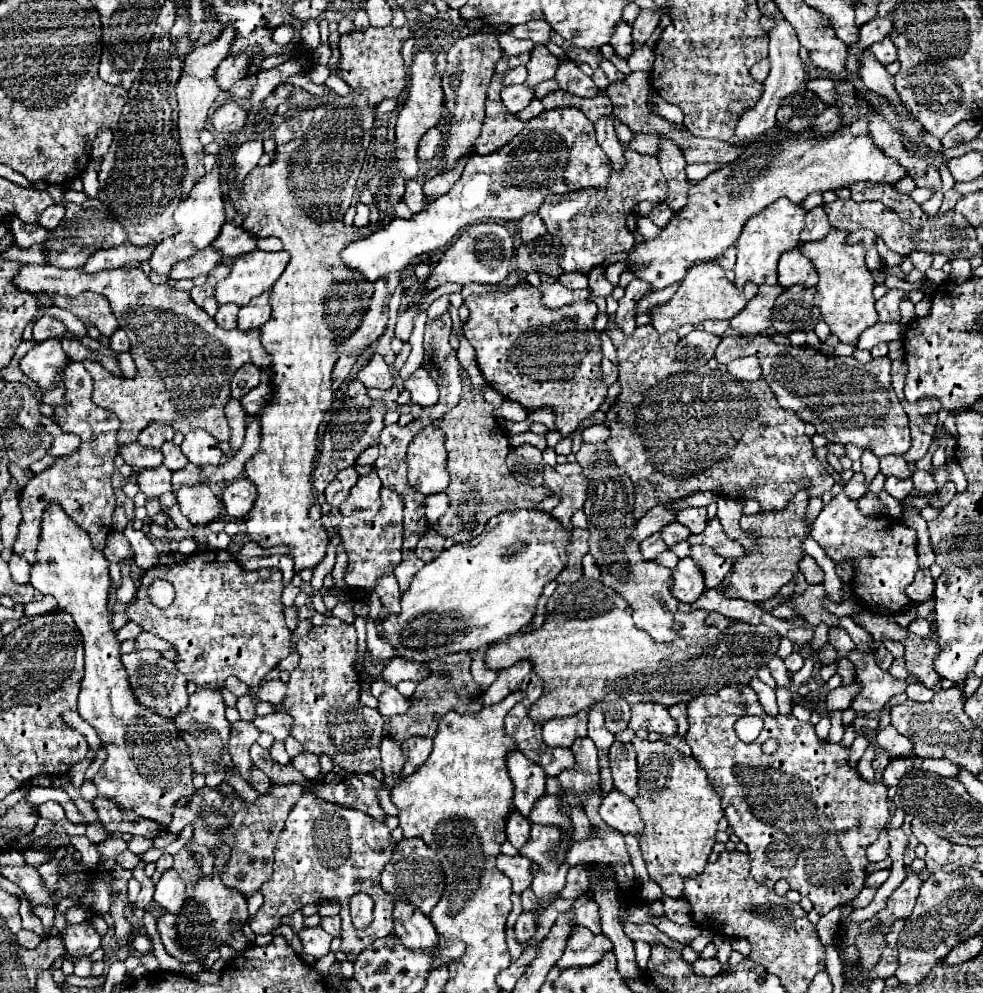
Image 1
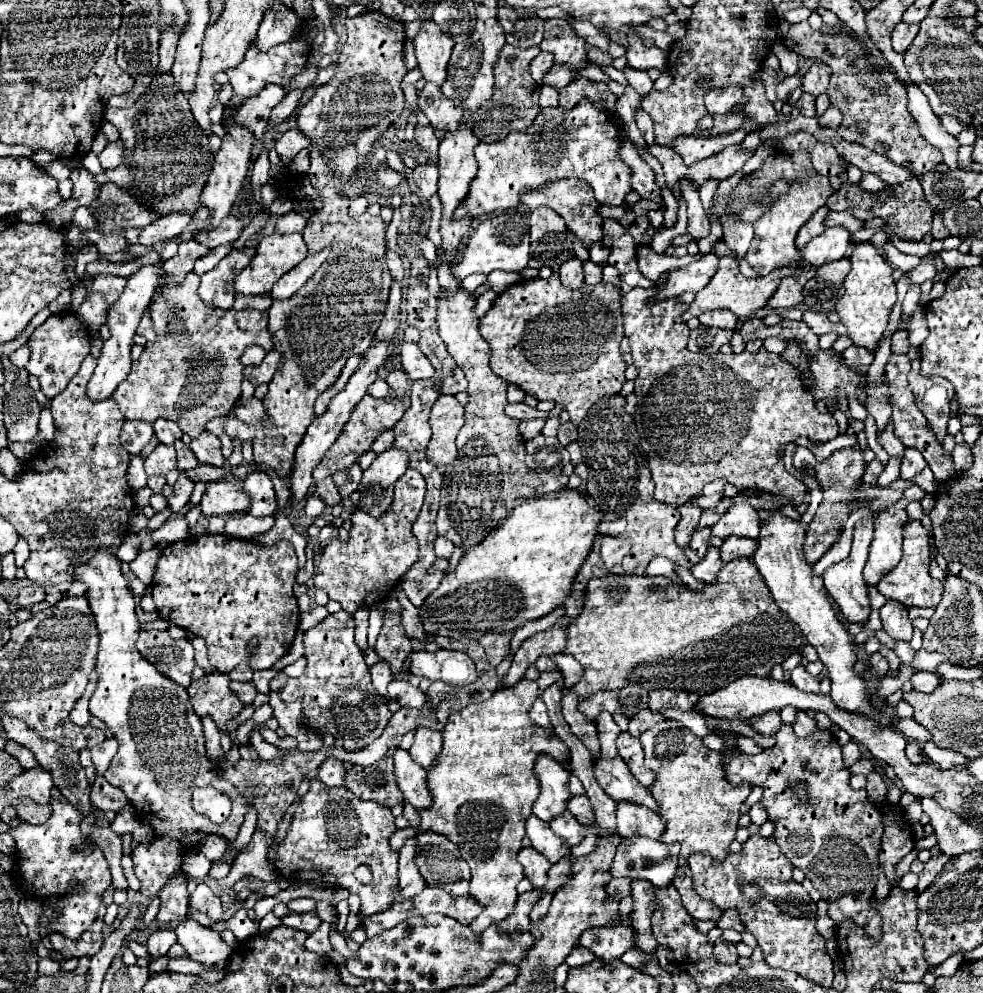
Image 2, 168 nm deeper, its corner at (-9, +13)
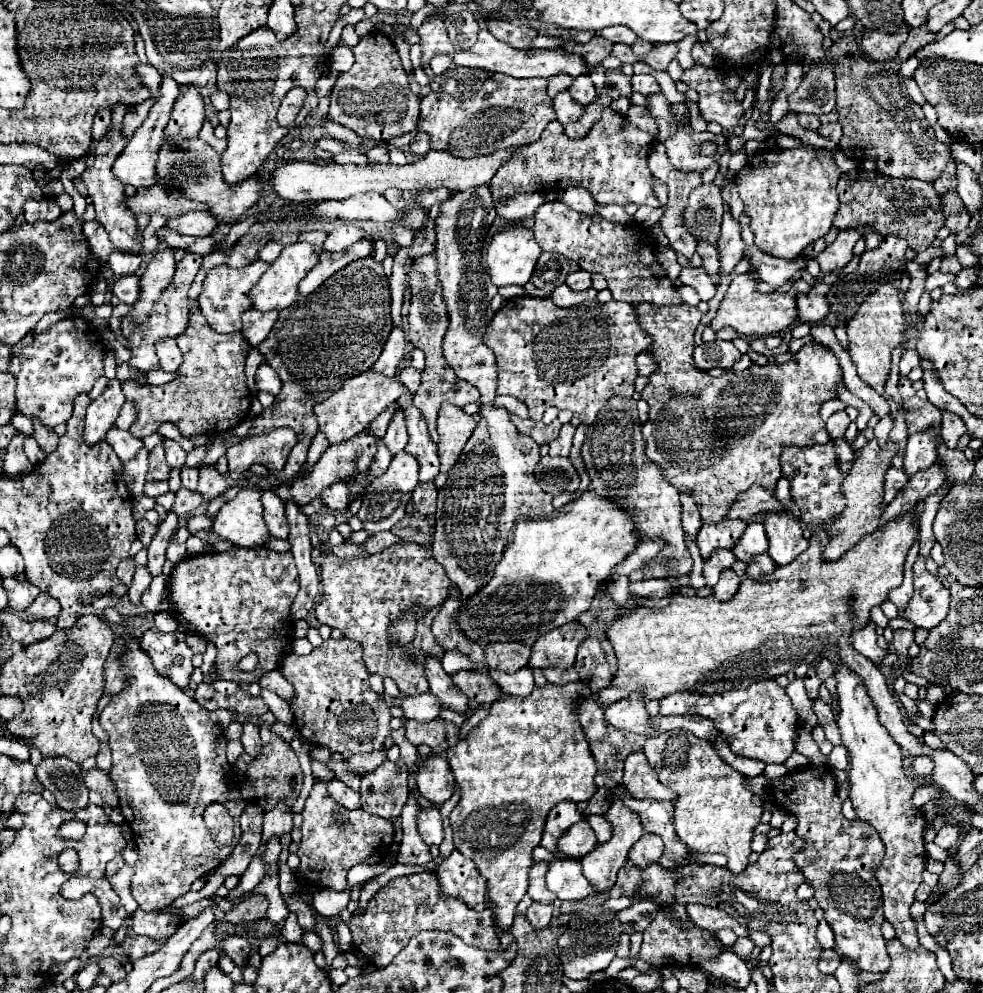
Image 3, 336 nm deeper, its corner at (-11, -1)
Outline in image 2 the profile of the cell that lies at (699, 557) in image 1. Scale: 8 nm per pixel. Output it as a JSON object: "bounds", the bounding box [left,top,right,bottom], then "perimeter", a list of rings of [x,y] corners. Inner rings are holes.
{"bounds":[722,536,758,564],"perimeter":[[[730,536],[730,538],[726,538],[726,542],[724,542],[724,546],[722,546],[722,562],[728,564],[730,560],[740,558],[740,556],[750,558],[750,556],[756,552],[756,548],[758,548],[758,542],[756,542],[756,540]]]}

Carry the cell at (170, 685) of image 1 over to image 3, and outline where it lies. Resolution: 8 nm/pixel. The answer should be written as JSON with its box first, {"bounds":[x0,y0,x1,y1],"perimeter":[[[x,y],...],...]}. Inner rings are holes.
{"bounds":[140,628,194,690],"perimeter":[[[150,628],[140,638],[140,646],[148,652],[148,656],[152,658],[154,670],[160,676],[166,676],[182,690],[188,688],[190,674],[194,670],[194,666],[192,666],[194,652],[186,644],[184,632],[164,634],[156,628]]]}

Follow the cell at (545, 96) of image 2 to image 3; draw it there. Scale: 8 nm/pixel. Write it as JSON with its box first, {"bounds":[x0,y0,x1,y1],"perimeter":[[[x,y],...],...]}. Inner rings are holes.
{"bounds":[554,92,584,124],"perimeter":[[[560,92],[554,96],[554,112],[560,124],[568,124],[568,122],[576,122],[582,116],[584,106],[574,102],[568,92]]]}

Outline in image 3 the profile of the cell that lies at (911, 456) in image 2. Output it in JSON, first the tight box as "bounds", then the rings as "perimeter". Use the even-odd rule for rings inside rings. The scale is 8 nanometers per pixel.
{"bounds":[904,432,936,476],"perimeter":[[[922,432],[908,438],[906,456],[904,456],[904,472],[908,476],[918,474],[920,470],[928,470],[936,462],[936,434]]]}

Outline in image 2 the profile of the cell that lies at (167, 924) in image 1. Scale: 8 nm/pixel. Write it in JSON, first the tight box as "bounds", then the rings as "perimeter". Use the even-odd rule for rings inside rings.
{"bounds":[174,918,232,968],"perimeter":[[[186,918],[180,922],[180,926],[174,930],[178,936],[178,944],[182,944],[188,952],[188,956],[196,962],[202,962],[206,966],[226,968],[232,948],[224,944],[218,932],[200,926],[196,920]]]}

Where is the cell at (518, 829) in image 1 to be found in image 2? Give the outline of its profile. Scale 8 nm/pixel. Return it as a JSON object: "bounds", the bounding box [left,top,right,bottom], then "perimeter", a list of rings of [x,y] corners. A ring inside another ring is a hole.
{"bounds":[526,816,570,864],"perimeter":[[[530,816],[530,820],[526,820],[526,836],[530,838],[534,850],[538,850],[550,864],[556,864],[562,858],[570,856],[570,846],[550,830],[548,822],[538,820],[536,816]]]}

